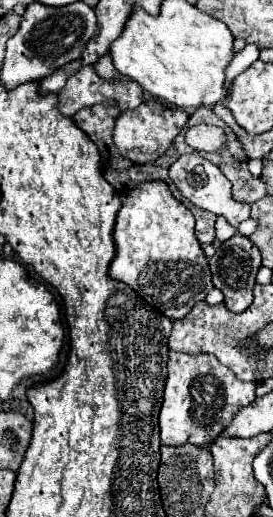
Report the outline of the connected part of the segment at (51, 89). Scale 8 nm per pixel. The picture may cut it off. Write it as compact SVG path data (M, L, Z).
M70 61L70 63L66 63L64 67L60 67L58 71L54 71L50 77L46 77L46 79L42 79L40 81L40 95L46 95L46 93L56 93L58 89L62 89L64 87L64 83L66 83L66 79L70 77L70 75L74 75L74 71L78 71L82 65L78 63L78 61Z

